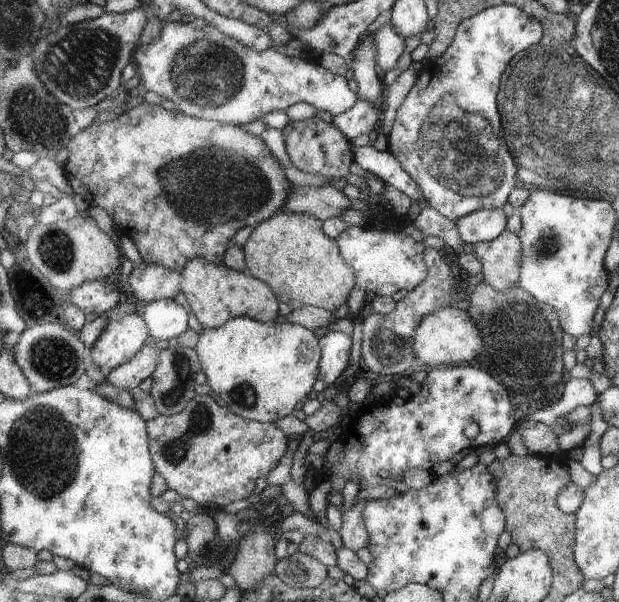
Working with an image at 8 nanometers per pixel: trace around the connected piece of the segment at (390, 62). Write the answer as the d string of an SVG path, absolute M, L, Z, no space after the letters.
M387 17L375 21L373 25L367 29L366 34L373 33L376 38L374 43L377 49L377 64L379 68L379 74L384 74L387 70L395 68L399 58L403 56L403 52L407 50L405 48L406 38L400 35L398 31Z

